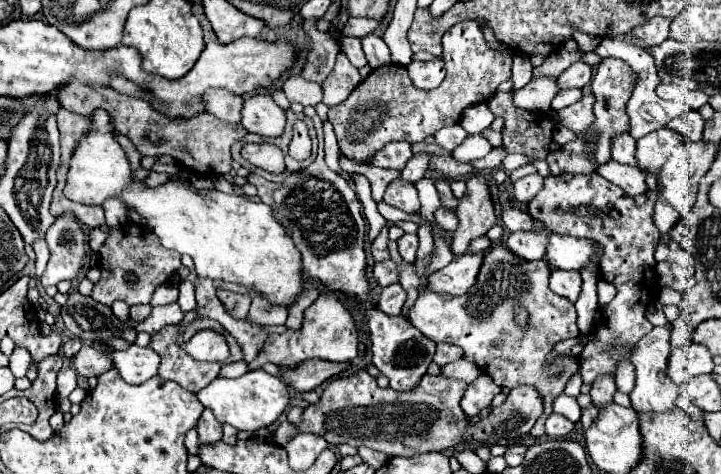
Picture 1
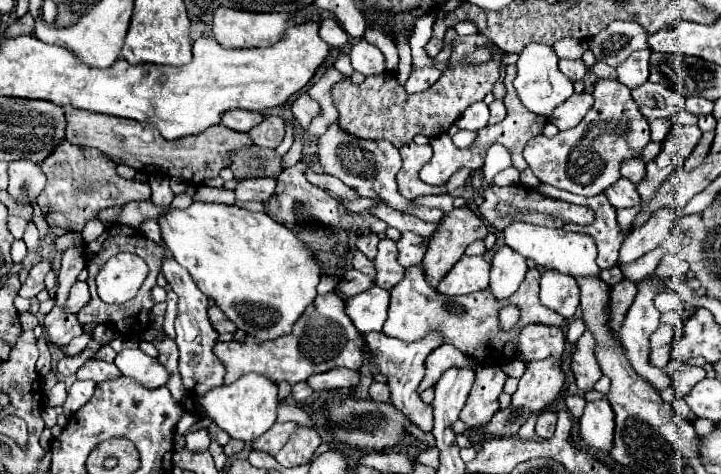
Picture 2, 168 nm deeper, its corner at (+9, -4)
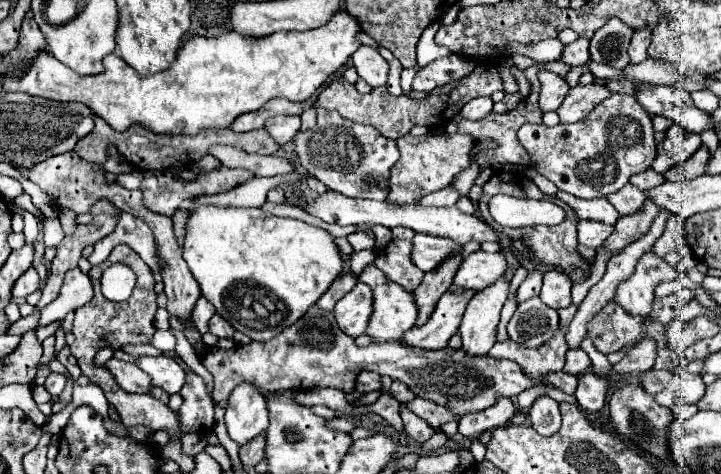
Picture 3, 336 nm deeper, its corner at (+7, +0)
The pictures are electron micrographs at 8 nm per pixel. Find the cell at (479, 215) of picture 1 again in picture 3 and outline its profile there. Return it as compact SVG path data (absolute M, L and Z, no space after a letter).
M455 256L455 258L449 258L445 260L437 270L433 272L427 272L423 282L419 284L419 288L415 288L413 296L415 296L415 304L417 304L417 310L419 310L419 318L417 318L417 326L423 326L429 316L433 314L441 294L445 290L449 290L449 286L453 284L453 276L459 268L459 262L461 256Z

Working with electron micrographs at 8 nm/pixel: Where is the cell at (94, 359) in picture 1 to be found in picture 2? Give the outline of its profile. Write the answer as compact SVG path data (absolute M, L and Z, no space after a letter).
M89 358L79 370L77 370L77 380L93 380L93 382L103 382L103 380L113 380L119 378L121 372L117 370L115 364Z

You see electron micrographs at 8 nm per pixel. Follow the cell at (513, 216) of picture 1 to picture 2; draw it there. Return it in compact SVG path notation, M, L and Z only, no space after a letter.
M511 222L503 230L507 246L523 254L525 258L535 260L539 266L547 270L557 270L561 274L569 274L573 278L581 276L599 276L599 266L597 266L597 246L591 236L587 234L573 234L565 232L563 228L543 228L527 222Z

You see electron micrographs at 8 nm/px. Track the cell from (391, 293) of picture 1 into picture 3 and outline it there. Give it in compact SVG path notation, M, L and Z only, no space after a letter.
M357 282L333 308L337 326L351 338L365 334L369 316L371 316L371 288L363 282Z

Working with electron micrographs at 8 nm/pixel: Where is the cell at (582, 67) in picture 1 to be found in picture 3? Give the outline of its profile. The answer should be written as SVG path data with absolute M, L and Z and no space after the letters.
M577 38L575 42L567 44L561 56L561 62L569 64L569 66L583 66L589 62L589 40L585 38Z

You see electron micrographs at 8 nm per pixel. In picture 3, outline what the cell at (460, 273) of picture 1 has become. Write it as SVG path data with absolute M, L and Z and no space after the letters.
M473 252L469 254L455 278L453 278L453 284L455 286L463 286L463 288L471 288L471 290L483 290L491 284L495 284L499 278L503 278L507 270L507 260L505 260L505 254L489 254L489 252Z

